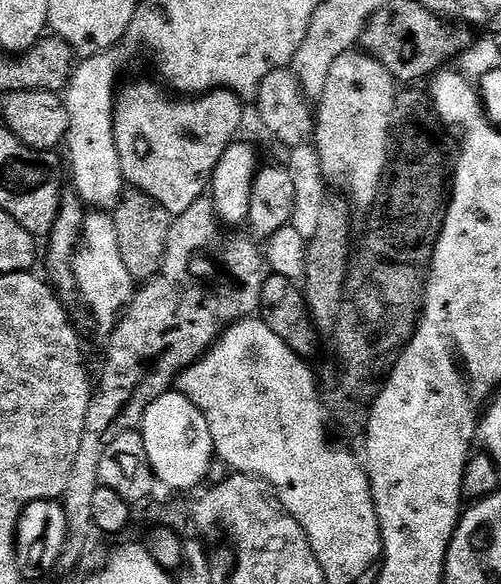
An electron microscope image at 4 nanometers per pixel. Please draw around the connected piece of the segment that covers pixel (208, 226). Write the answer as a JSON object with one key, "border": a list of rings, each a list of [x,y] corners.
{"border":[[[208,197],[194,201],[194,205],[186,209],[186,213],[175,216],[171,220],[160,274],[147,280],[141,286],[144,288],[141,291],[139,288],[133,294],[116,326],[111,328],[109,335],[112,336],[108,339],[108,360],[104,363],[104,376],[100,383],[98,379],[95,384],[82,445],[78,449],[78,457],[74,457],[74,469],[62,496],[62,506],[68,522],[68,544],[64,546],[64,553],[60,557],[61,568],[74,566],[83,557],[88,538],[94,535],[94,513],[91,512],[90,505],[100,482],[98,461],[102,461],[102,448],[106,440],[125,429],[135,428],[141,422],[146,408],[159,395],[168,393],[179,375],[191,363],[196,362],[233,323],[239,323],[241,319],[255,316],[259,312],[266,278],[265,256],[259,250],[252,251],[251,238],[248,240],[240,235],[227,235],[220,230],[224,229],[216,217],[212,200]]]}

